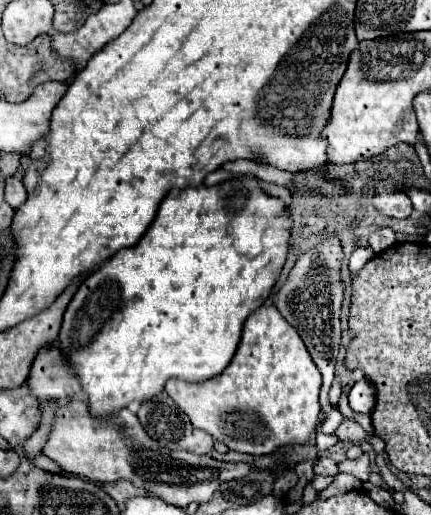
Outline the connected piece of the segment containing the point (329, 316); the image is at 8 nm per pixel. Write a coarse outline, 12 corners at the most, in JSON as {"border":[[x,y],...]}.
{"border":[[339,240],[299,256],[275,296],[323,374],[324,434],[341,340]]}

